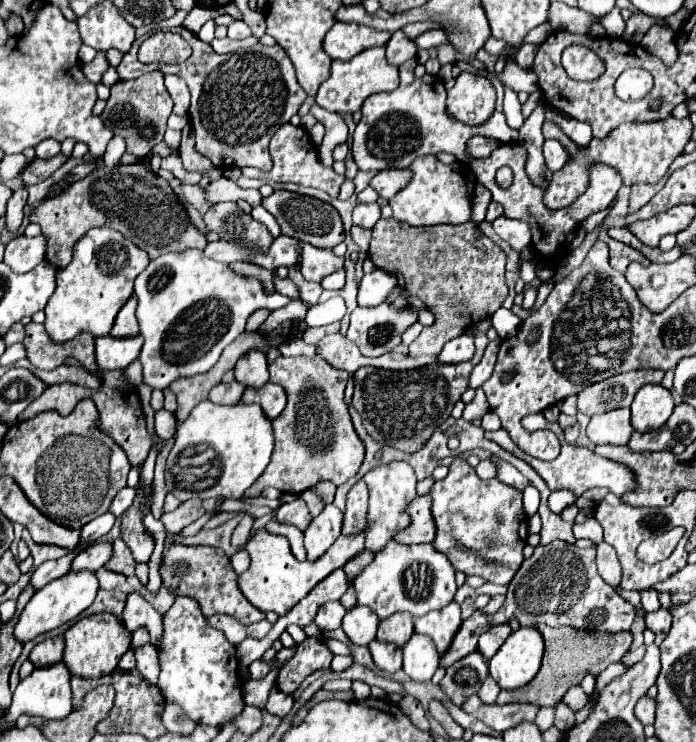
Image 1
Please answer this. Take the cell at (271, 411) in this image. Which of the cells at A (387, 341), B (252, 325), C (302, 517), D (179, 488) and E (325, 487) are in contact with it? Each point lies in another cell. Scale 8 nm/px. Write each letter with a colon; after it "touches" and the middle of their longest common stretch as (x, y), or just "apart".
A: apart
B: apart
C: apart
D: touches (260, 408)
E: apart

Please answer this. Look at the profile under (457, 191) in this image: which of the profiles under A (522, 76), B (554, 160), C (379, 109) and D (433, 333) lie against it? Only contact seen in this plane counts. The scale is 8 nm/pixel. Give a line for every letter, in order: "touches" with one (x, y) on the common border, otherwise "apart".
A: apart
B: apart
C: touches (421, 156)
D: touches (428, 225)

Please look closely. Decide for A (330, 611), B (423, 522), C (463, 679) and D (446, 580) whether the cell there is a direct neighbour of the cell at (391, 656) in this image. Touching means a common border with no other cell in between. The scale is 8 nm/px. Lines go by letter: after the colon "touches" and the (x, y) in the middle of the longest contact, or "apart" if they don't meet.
A: apart
B: apart
C: apart
D: apart

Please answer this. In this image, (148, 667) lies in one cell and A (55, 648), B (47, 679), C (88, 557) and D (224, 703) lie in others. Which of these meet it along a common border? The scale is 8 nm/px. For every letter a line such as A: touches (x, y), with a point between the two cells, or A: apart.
A: apart
B: apart
C: apart
D: touches (159, 666)

